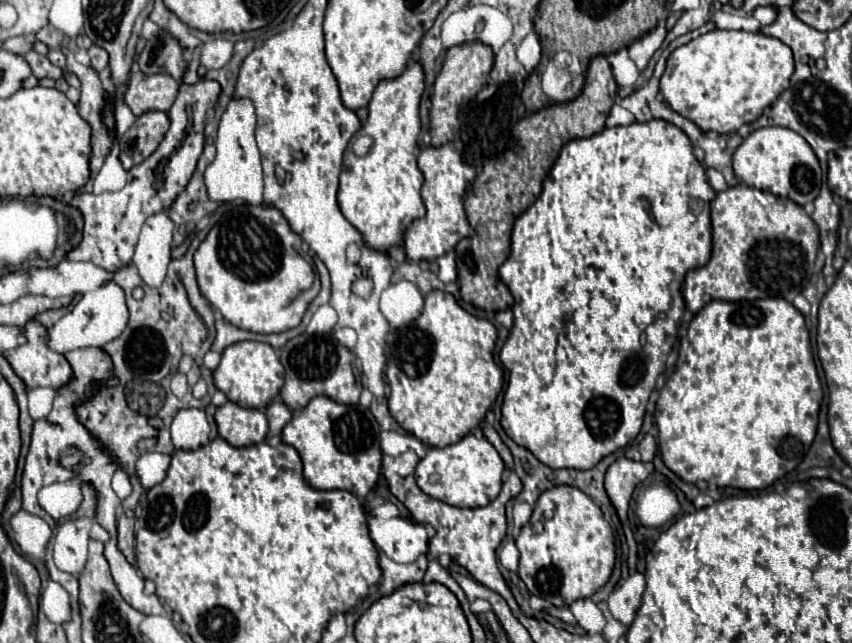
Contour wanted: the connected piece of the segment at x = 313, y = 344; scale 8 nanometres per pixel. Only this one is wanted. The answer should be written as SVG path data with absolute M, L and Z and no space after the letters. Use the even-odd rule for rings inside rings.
M302 334L288 340L280 348L280 362L284 366L284 386L280 390L282 402L290 410L302 410L314 396L328 396L340 404L358 404L362 390L352 372L352 360L352 352L332 336Z

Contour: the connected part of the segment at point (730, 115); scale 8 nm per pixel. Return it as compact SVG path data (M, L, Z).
M712 30L690 40L688 44L676 48L670 54L666 70L660 78L660 92L674 112L692 120L702 132L730 134L736 132L742 124L754 122L762 114L762 110L770 106L786 90L792 72L792 50L778 38L742 30Z

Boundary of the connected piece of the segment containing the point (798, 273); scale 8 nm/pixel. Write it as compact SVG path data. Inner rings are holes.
M738 184L718 192L710 202L712 258L706 266L690 270L682 284L682 296L690 312L698 312L710 300L756 300L778 296L792 302L814 274L820 248L818 226L804 208L788 198Z

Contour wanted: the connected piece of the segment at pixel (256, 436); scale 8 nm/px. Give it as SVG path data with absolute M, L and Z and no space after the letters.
M226 402L216 410L218 434L236 448L264 442L268 434L268 418L260 408L242 408Z

